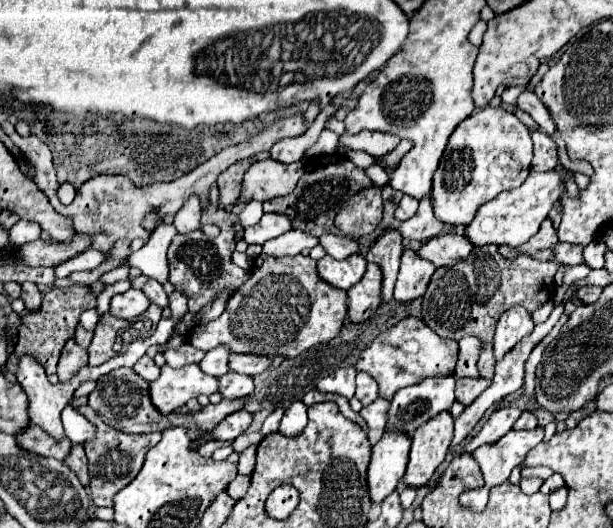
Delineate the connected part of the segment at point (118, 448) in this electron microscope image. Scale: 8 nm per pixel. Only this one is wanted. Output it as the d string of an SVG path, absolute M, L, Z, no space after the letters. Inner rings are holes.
M78 406L76 410L82 416L86 416L90 424L96 426L96 434L84 442L86 456L88 456L88 472L90 472L90 498L92 498L94 506L112 506L114 494L138 476L138 472L144 464L146 452L158 444L160 434L158 432L154 432L154 434L124 434L124 432L118 432L118 430L112 430L110 426L106 426L90 406Z

